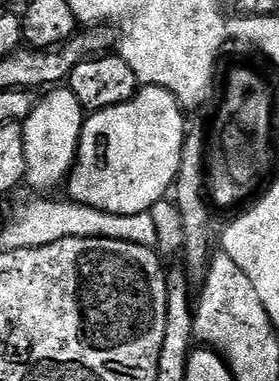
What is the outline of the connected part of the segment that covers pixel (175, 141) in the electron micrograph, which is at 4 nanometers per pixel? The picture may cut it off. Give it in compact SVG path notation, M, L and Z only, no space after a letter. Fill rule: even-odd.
M154 86L140 87L129 102L90 113L79 131L79 147L73 167L66 177L67 192L76 204L96 208L113 215L150 213L163 195L172 191L181 166L185 109L169 90Z

